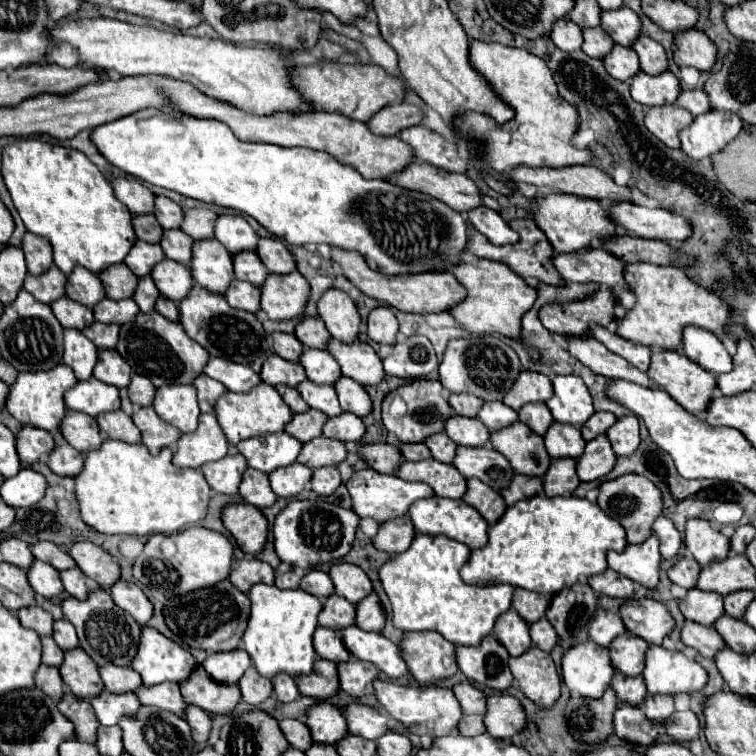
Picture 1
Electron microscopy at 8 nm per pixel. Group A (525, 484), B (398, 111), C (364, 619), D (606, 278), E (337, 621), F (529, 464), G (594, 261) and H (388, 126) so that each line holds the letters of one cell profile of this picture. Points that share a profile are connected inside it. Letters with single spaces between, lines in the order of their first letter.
A
B H
C
D G
E
F

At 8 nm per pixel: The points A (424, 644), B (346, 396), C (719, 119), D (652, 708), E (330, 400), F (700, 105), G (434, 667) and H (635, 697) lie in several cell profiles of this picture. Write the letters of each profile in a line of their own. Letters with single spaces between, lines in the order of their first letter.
A G
B
C
D
E
F
H

